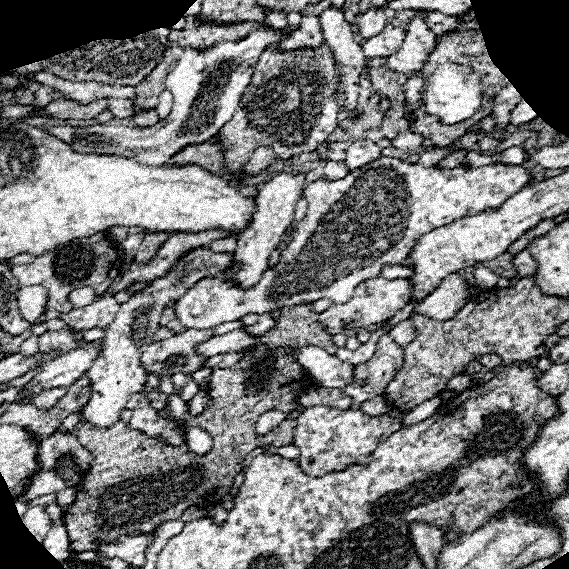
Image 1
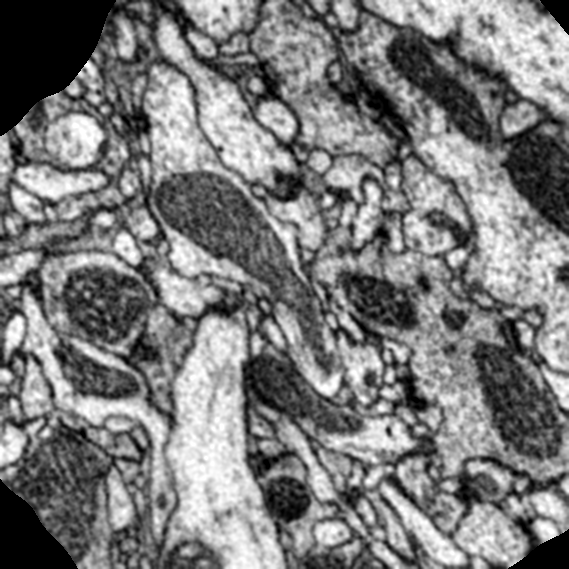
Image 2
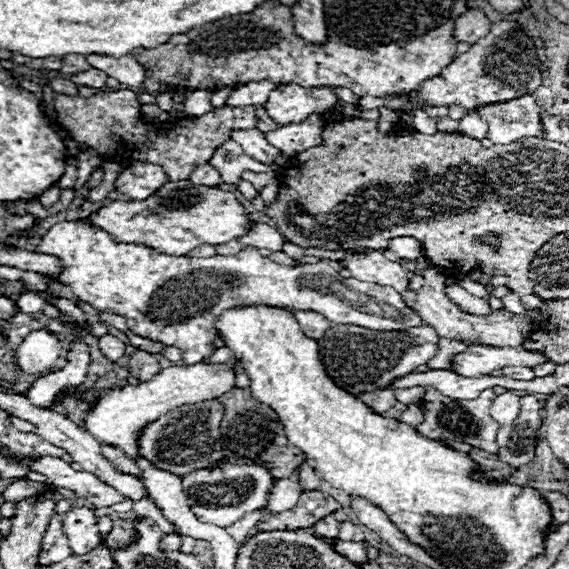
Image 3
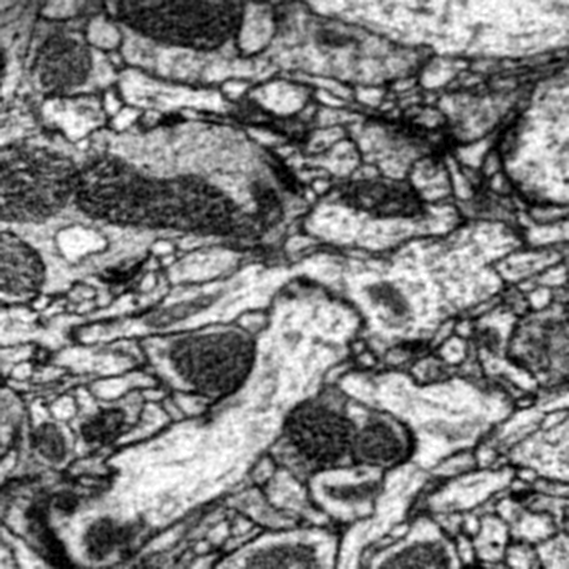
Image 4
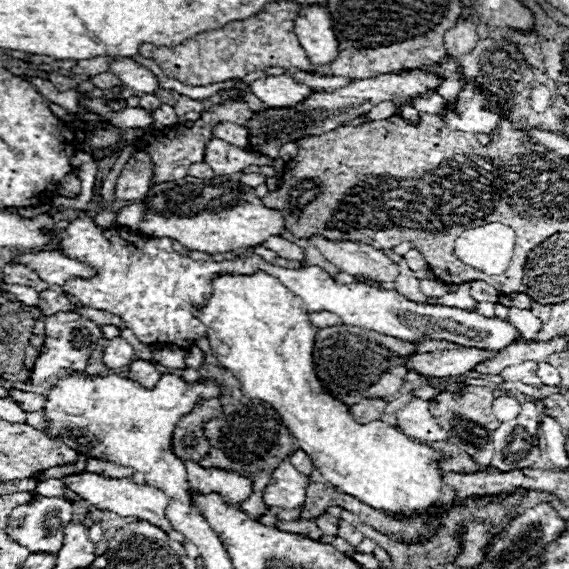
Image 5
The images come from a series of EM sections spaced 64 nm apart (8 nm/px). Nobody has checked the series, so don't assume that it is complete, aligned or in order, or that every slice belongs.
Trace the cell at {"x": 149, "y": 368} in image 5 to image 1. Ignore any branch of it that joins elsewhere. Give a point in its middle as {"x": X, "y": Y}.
{"x": 363, "y": 150}

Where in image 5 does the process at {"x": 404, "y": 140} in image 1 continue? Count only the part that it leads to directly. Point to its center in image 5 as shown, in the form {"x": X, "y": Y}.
{"x": 119, "y": 354}

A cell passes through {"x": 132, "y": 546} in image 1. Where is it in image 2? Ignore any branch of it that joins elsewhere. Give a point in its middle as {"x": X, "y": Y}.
{"x": 568, "y": 390}

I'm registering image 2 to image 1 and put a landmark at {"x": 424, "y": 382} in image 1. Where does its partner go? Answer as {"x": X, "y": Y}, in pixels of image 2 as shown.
{"x": 365, "y": 135}

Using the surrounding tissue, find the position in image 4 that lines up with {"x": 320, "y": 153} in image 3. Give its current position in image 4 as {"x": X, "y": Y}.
{"x": 248, "y": 153}

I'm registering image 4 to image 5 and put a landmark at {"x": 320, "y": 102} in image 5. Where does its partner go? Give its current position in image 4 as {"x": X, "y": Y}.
{"x": 248, "y": 102}

